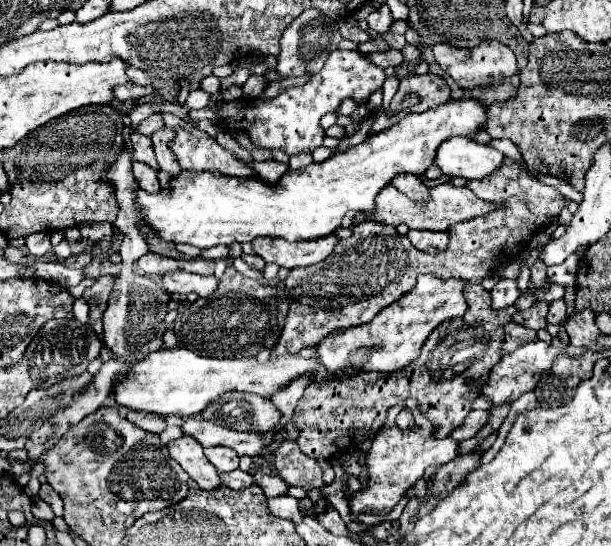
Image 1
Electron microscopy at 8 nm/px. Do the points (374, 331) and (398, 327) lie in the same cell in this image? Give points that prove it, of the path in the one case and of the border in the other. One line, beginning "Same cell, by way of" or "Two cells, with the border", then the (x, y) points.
Same cell, by way of (386, 332)

